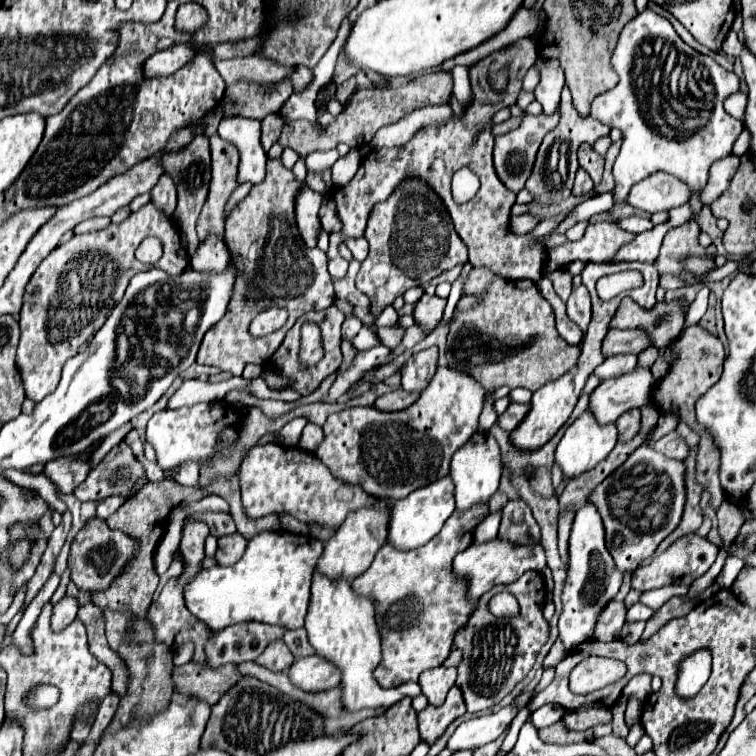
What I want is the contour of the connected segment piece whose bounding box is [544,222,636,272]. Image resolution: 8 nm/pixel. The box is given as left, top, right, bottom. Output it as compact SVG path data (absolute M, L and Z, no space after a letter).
M596 222L586 228L582 240L566 242L564 246L550 250L550 260L544 272L558 270L566 266L570 260L582 262L610 262L616 252L634 240L636 234L626 232L618 226L618 222Z

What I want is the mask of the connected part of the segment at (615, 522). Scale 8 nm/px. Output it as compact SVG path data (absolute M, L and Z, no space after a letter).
M642 444L620 468L596 486L590 500L604 520L608 552L616 568L620 572L634 572L680 522L684 508L684 464L680 460L668 460Z

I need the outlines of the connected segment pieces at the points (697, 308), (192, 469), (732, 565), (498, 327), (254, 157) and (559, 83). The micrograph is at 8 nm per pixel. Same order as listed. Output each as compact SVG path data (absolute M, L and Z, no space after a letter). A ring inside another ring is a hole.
M702 286L702 290L698 292L696 300L690 304L688 308L688 316L686 316L686 326L690 324L698 324L698 320L704 316L706 308L708 308L708 299L709 299L710 290L708 286Z
M186 462L174 474L174 480L178 484L184 484L184 486L198 486L198 480L200 480L200 464L198 462Z
M735 555L729 556L724 563L716 583L723 589L729 589L745 563Z
M474 268L464 284L464 294L484 290L486 296L476 308L453 314L449 329L450 348L446 352L452 368L478 380L486 392L500 386L522 386L536 392L578 364L582 344L570 346L558 334L554 310L532 280L504 282L500 278L492 278L490 270ZM459 314L460 322L453 322Z
M230 116L220 122L218 134L238 146L240 152L240 176L238 182L258 184L266 176L266 152L260 142L260 120Z
M538 56L534 66L540 70L540 84L536 86L534 94L536 94L536 100L544 108L544 114L550 114L556 110L556 106L560 102L560 92L564 86L564 72L562 72L558 60L554 60L554 58Z

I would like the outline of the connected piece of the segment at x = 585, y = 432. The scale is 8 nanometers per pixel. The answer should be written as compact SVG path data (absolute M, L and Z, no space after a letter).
M584 412L584 414L580 414L580 418L574 424L570 424L566 428L560 444L556 446L554 462L560 466L562 474L572 480L588 470L596 468L596 464L600 464L612 452L614 446L616 446L616 426L614 424L600 426L590 412Z

